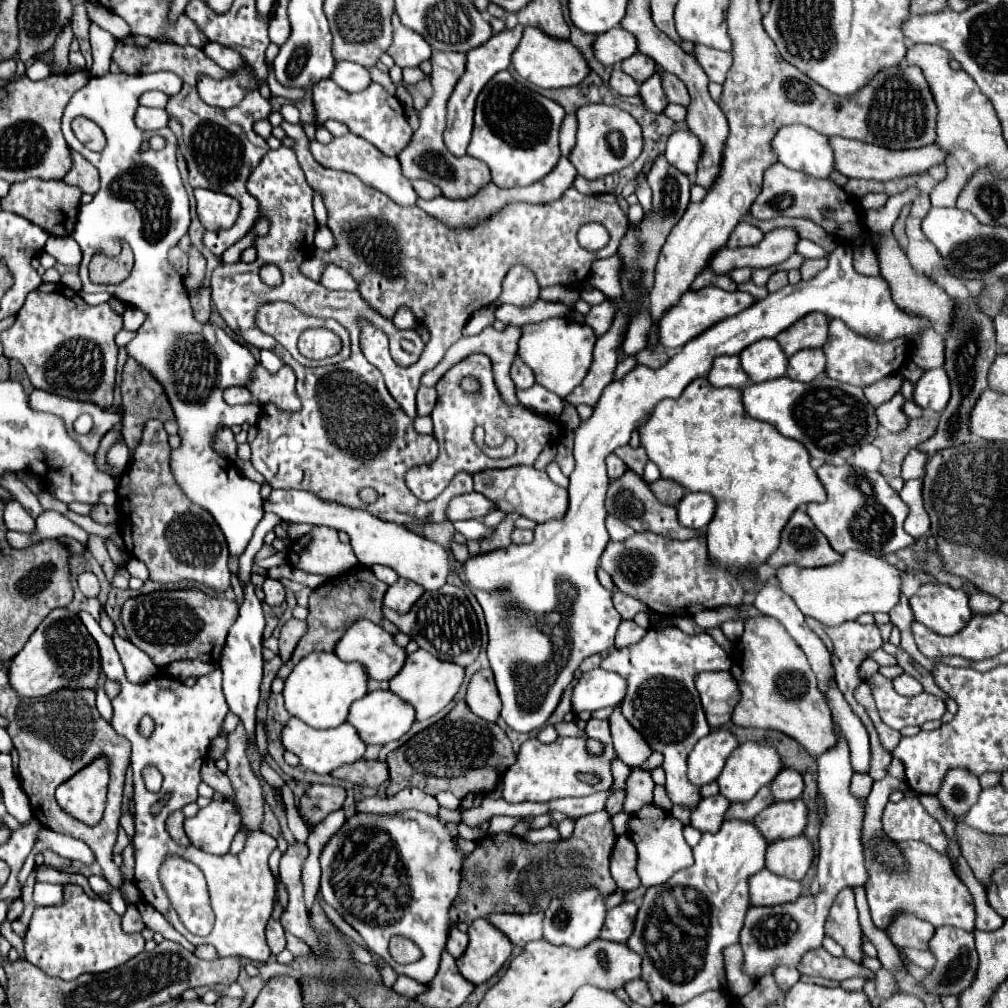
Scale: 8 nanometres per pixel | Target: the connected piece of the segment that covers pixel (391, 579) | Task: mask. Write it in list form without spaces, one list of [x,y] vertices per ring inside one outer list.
[[[377,564],[377,566],[373,566],[371,570],[373,570],[373,574],[375,574],[381,582],[385,582],[385,584],[389,584],[389,586],[397,582],[397,574],[395,574],[391,568],[387,568],[387,566],[379,566],[379,564]]]

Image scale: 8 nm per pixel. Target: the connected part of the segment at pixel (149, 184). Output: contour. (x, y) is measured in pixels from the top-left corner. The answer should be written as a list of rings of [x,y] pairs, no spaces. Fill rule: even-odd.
[[[109,72],[101,78],[91,78],[87,86],[73,94],[63,114],[63,134],[69,148],[79,152],[99,170],[101,188],[93,196],[93,202],[79,208],[79,218],[71,236],[83,252],[79,266],[83,290],[109,292],[121,302],[141,308],[147,314],[147,320],[137,330],[135,340],[127,344],[127,352],[163,384],[173,406],[179,424],[179,436],[183,438],[181,448],[171,452],[175,480],[193,504],[199,504],[211,512],[227,538],[229,552],[241,556],[253,536],[255,526],[263,518],[263,500],[259,496],[261,484],[245,478],[233,462],[227,462],[211,448],[211,442],[219,426],[244,422],[251,426],[257,424],[261,416],[259,406],[227,406],[223,400],[225,388],[233,384],[247,384],[253,368],[257,366],[257,360],[249,348],[231,340],[219,326],[211,322],[195,322],[189,298],[183,294],[183,278],[167,264],[167,252],[177,246],[189,228],[189,198],[183,188],[175,158],[177,140],[169,128],[145,132],[139,130],[133,122],[135,110],[139,106],[137,100],[143,92],[161,90],[172,92],[173,96],[181,90],[181,86],[183,82],[173,72],[151,72],[137,76]],[[75,116],[87,116],[97,126],[103,126],[107,144],[101,152],[87,150],[73,136],[71,122]],[[151,136],[163,136],[167,146],[163,150],[141,150],[143,142],[147,142]],[[121,240],[125,240],[135,254],[131,276],[119,284],[93,284],[87,272],[93,252],[103,250],[105,254],[119,254]]]

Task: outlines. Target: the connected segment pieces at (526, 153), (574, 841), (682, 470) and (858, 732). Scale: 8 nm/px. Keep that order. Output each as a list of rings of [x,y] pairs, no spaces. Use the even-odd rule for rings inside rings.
[[[503,70],[487,82],[477,98],[475,128],[467,154],[489,166],[497,186],[529,186],[551,172],[561,156],[557,134],[563,116],[565,110],[555,100],[529,90]]]
[[[605,810],[581,816],[575,822],[573,838],[553,844],[531,844],[515,834],[487,834],[465,858],[465,880],[461,882],[455,904],[451,906],[451,922],[471,924],[473,920],[487,918],[493,912],[543,912],[559,894],[591,884],[607,896],[617,890],[617,884],[609,874],[609,858],[615,840],[617,836],[613,832],[611,816]],[[507,862],[513,864],[511,872],[505,868]],[[485,886],[495,886],[495,890],[485,890]]]
[[[695,378],[685,390],[683,394],[677,398],[677,400],[661,400],[657,406],[655,406],[655,412],[651,414],[649,422],[639,430],[641,434],[641,446],[649,452],[649,460],[655,462],[659,466],[659,472],[661,472],[661,478],[671,478],[675,482],[679,482],[683,488],[691,490],[691,492],[707,492],[711,494],[715,500],[717,500],[717,510],[715,510],[715,516],[713,520],[709,522],[707,526],[707,546],[709,546],[709,558],[715,566],[723,566],[723,568],[757,568],[761,566],[769,556],[771,552],[777,550],[779,546],[779,536],[781,536],[781,530],[783,526],[787,524],[787,520],[791,518],[791,514],[799,508],[799,504],[809,504],[809,502],[823,502],[825,500],[825,488],[823,484],[819,482],[815,470],[811,468],[809,464],[809,452],[803,448],[803,444],[799,444],[797,440],[791,440],[791,438],[785,438],[783,434],[777,432],[775,426],[771,424],[765,424],[765,422],[759,422],[751,416],[747,416],[745,408],[743,408],[743,400],[741,400],[741,390],[739,388],[713,388],[709,384],[707,378]]]
[[[837,686],[831,688],[829,692],[829,704],[833,710],[833,718],[839,724],[843,736],[849,742],[851,748],[851,764],[855,772],[867,772],[869,770],[869,738],[867,738],[867,730],[861,724],[861,720],[853,714],[853,710],[849,708],[849,704],[845,702],[843,694],[839,692]]]

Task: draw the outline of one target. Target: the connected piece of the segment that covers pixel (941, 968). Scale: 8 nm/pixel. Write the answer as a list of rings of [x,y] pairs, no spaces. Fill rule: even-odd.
[[[939,926],[929,942],[931,952],[937,958],[937,964],[931,972],[931,976],[923,982],[923,986],[937,994],[937,996],[945,996],[945,994],[959,994],[963,992],[967,986],[971,986],[971,980],[975,978],[977,972],[977,952],[975,952],[975,942],[973,942],[973,932],[965,932],[961,928],[953,928],[953,926]]]

